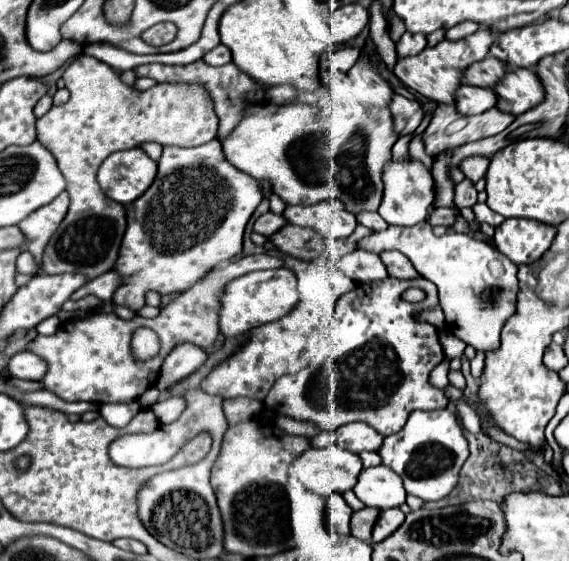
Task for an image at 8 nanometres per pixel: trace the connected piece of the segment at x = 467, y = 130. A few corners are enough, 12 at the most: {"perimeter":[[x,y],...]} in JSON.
{"perimeter":[[439,104],[423,132],[425,152],[439,156],[505,130],[513,114],[497,108],[461,116]]}

